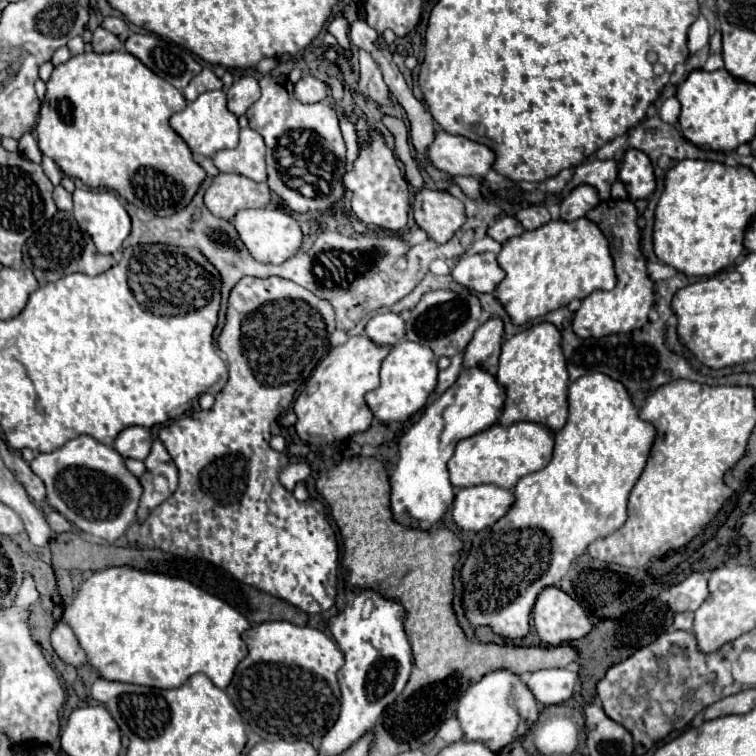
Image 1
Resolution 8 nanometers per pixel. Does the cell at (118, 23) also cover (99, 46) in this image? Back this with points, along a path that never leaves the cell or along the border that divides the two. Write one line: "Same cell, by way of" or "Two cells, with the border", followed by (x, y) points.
Two cells, with the border (99, 23), (104, 28), (106, 28), (106, 30), (112, 31), (112, 34), (115, 34), (121, 40), (121, 43), (123, 43)

